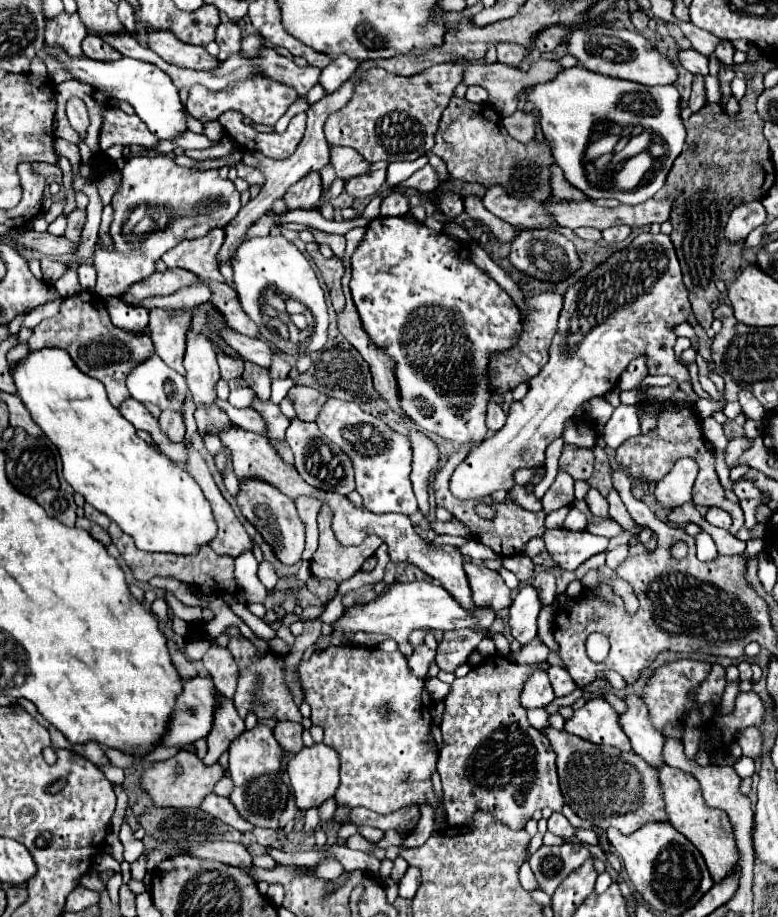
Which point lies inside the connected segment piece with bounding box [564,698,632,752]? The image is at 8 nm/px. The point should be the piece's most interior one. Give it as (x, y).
(597, 722)

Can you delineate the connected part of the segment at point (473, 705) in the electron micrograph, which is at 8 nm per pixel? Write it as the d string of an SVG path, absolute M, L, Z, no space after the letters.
M490 656L468 676L454 680L444 700L446 710L440 724L444 744L438 758L450 826L464 826L476 810L490 810L512 830L522 830L538 808L562 810L556 754L546 736L528 736L532 726L520 704L524 684L538 668L546 670L548 664L520 666L502 656Z

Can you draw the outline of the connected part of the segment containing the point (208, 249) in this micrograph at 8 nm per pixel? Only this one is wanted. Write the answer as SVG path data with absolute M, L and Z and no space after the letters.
M214 228L202 238L184 240L174 250L164 252L162 260L168 268L184 268L194 272L200 278L212 278L218 282L226 282L218 270L218 250L224 242L224 230Z

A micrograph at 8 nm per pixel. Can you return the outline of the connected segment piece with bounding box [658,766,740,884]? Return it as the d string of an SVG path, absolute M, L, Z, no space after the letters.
M662 766L658 770L658 774L660 774L662 790L664 790L664 802L666 802L670 824L678 832L682 832L700 850L700 854L706 860L706 866L710 870L714 884L726 880L740 862L740 854L738 854L738 846L734 840L734 830L728 820L728 814L724 810L710 808L704 802L702 788L694 776L682 772L678 768L670 768L670 766Z

